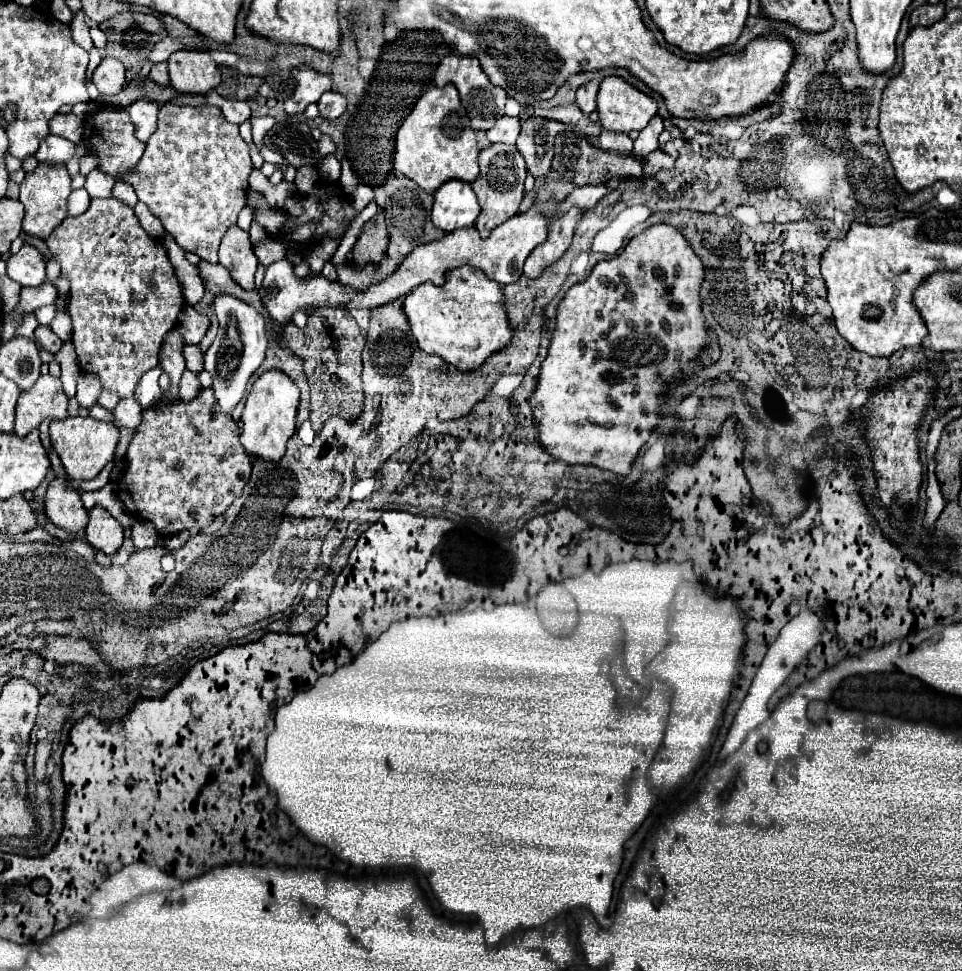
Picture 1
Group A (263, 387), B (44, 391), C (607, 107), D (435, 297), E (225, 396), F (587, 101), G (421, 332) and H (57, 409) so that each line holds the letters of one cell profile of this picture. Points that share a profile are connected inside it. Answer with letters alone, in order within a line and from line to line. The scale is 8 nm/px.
A
B H
C
D G
E
F

